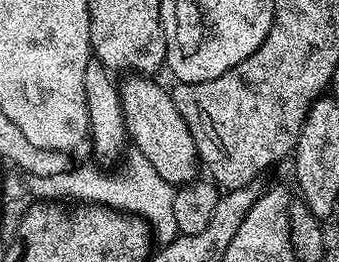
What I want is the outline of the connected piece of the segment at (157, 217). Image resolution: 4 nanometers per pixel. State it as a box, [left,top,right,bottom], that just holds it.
[44,148,179,244]

